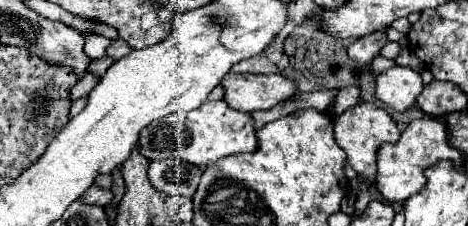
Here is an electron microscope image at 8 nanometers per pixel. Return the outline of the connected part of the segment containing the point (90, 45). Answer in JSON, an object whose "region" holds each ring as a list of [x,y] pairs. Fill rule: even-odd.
{"region":[[[87,35],[85,37],[85,53],[91,57],[91,59],[99,59],[105,55],[105,49],[109,47],[109,39],[101,37],[101,35]]]}

